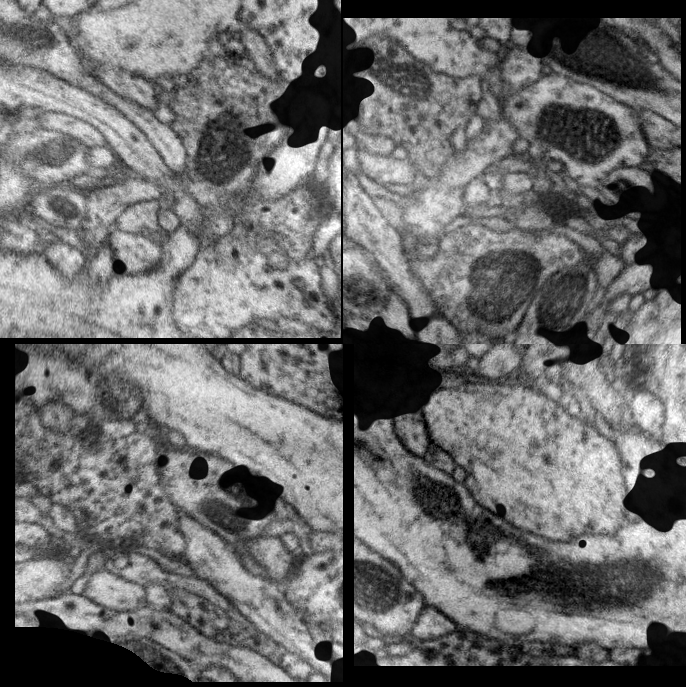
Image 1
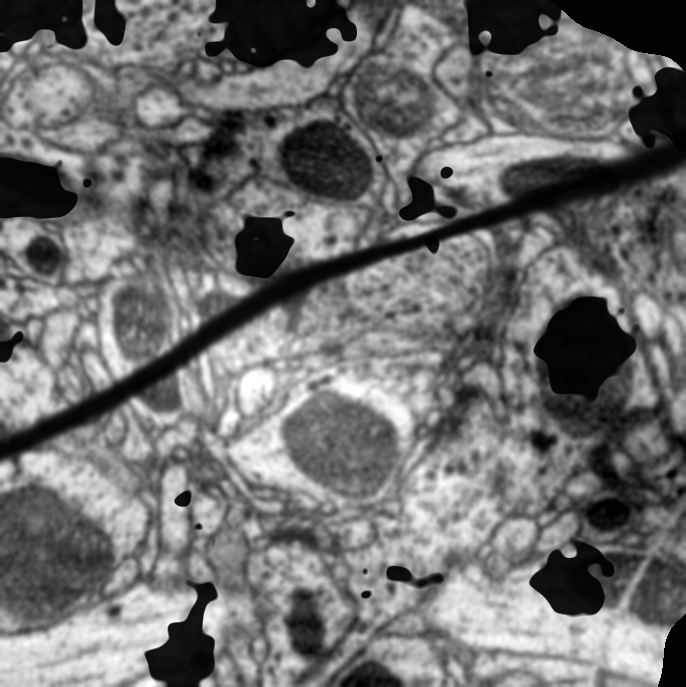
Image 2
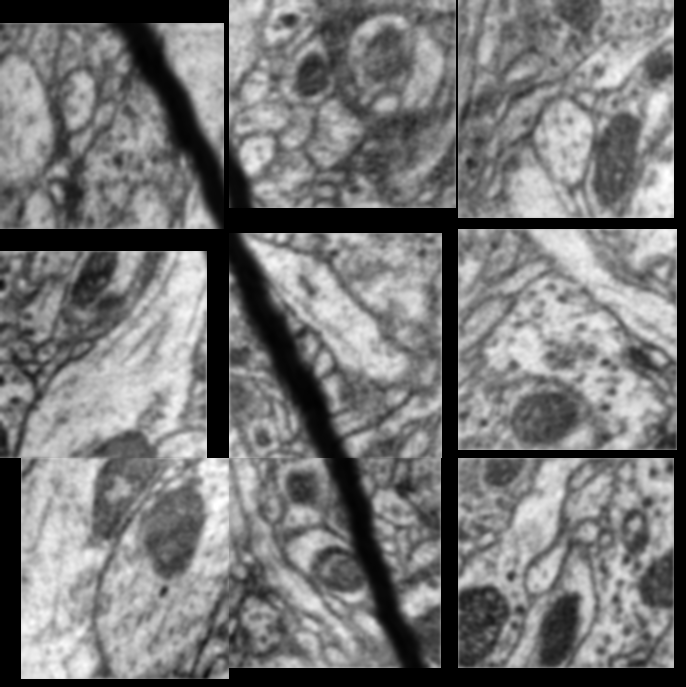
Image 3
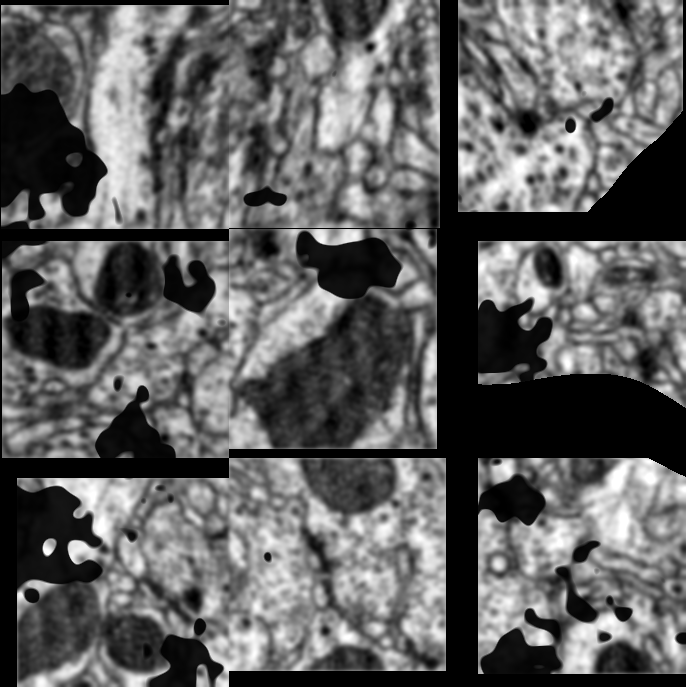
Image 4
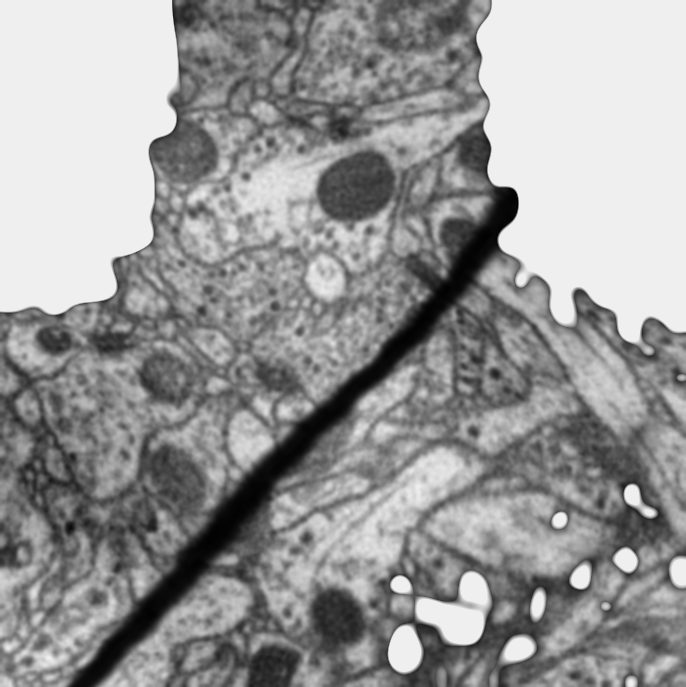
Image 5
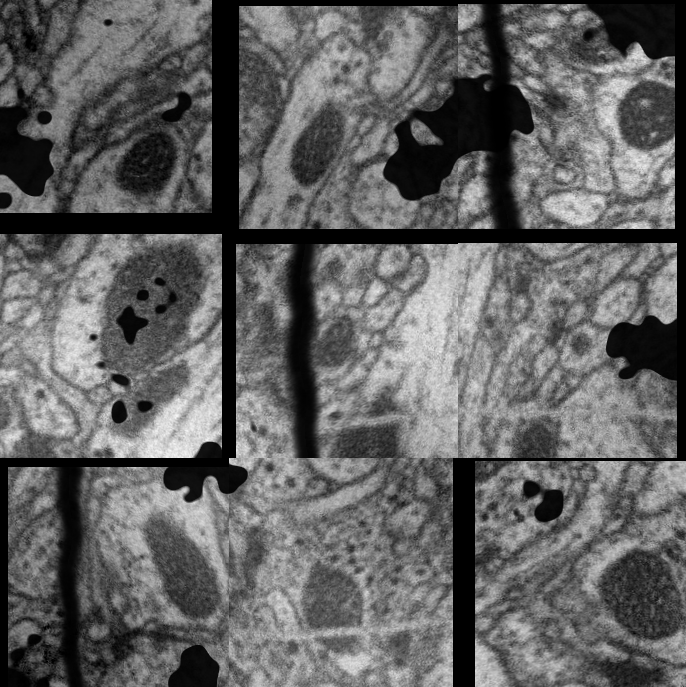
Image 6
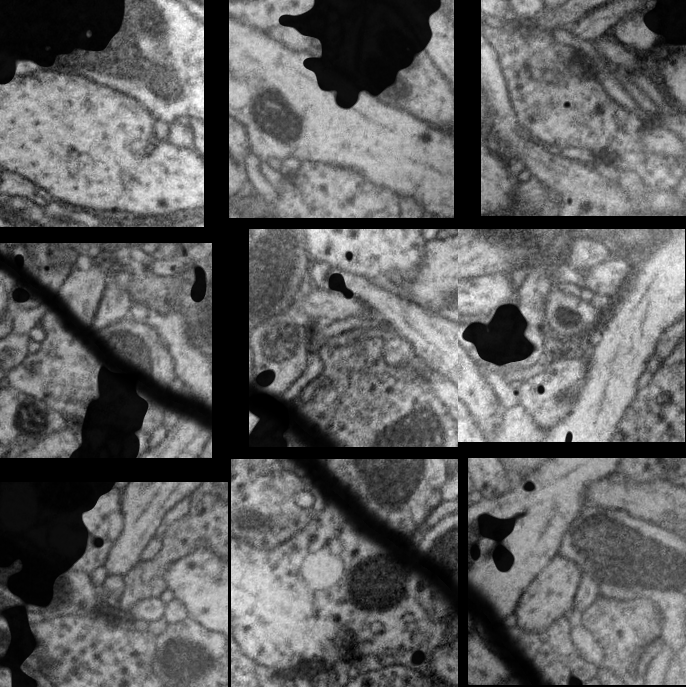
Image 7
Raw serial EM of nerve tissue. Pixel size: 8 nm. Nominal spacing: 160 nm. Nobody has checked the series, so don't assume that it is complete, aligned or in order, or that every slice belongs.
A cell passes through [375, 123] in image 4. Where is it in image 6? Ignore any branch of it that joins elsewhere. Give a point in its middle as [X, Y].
[48, 416]

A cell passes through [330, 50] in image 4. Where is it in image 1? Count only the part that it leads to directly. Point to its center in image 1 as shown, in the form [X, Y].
[360, 289]

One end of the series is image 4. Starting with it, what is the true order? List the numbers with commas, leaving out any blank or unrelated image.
4, 2, 6, 3, 1, 7, 5

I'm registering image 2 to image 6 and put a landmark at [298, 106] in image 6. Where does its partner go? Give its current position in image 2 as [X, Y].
[531, 152]

